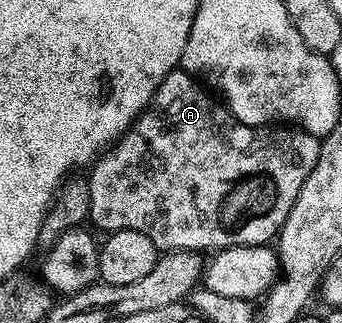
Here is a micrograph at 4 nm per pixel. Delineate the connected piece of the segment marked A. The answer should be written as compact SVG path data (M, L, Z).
M179 68L174 70L156 88L149 106L143 110L139 118L135 118L129 130L109 147L89 167L88 177L90 180L90 217L91 223L102 229L102 232L113 232L116 230L131 230L140 232L152 240L152 244L159 251L169 252L171 250L196 250L199 252L217 252L227 250L230 246L264 246L273 243L277 239L279 230L282 229L284 220L312 168L316 168L316 160L320 156L320 142L315 135L309 134L307 130L297 128L271 128L270 126L249 126L226 109L225 105L203 83L197 78Z

